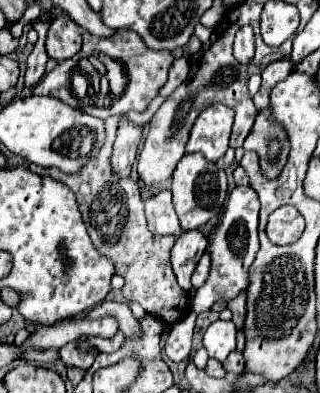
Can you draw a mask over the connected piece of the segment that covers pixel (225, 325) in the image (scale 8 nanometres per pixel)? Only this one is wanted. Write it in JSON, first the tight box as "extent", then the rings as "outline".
{"extent":[204,320,236,362],"outline":[[[224,320],[212,322],[204,332],[204,348],[208,350],[210,358],[224,362],[226,356],[232,350],[236,350],[236,326],[234,326],[234,322],[224,322]]]}

